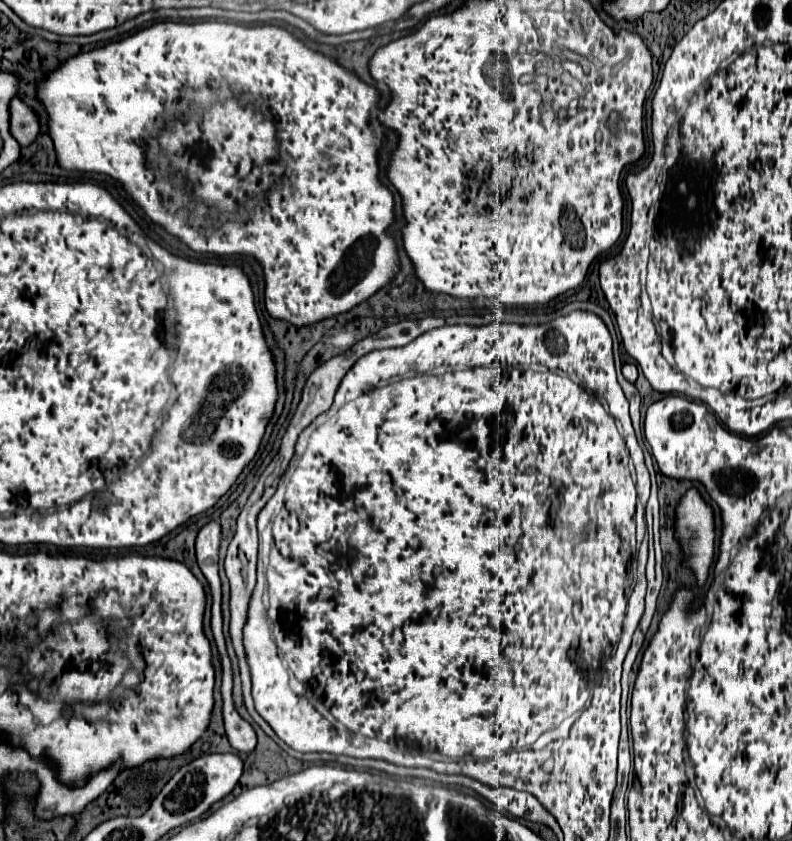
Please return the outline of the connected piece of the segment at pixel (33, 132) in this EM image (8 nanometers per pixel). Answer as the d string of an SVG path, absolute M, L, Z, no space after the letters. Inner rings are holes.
M18 97L10 101L10 133L20 143L20 147L28 147L40 131L38 117L26 103L22 103Z

